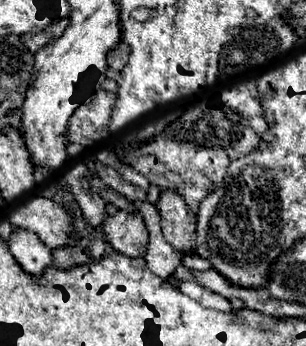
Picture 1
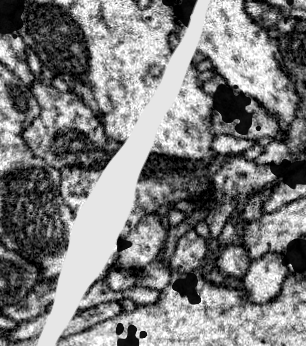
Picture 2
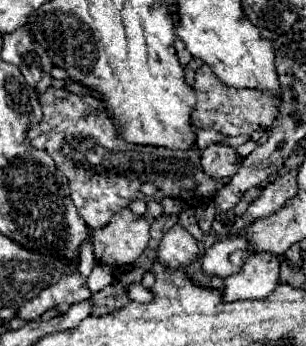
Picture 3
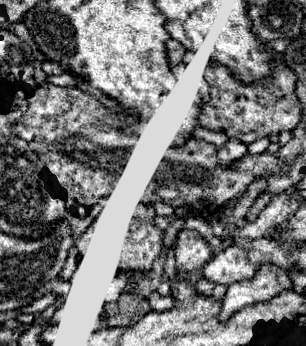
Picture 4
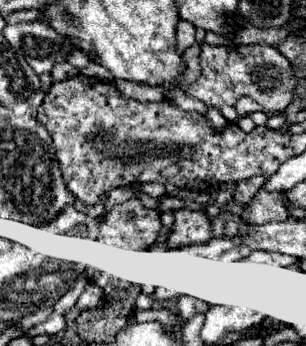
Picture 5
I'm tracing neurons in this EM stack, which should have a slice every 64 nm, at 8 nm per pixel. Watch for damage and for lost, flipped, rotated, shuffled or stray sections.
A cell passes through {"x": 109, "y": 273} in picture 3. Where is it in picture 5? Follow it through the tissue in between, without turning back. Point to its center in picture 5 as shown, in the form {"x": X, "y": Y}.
{"x": 93, "y": 293}

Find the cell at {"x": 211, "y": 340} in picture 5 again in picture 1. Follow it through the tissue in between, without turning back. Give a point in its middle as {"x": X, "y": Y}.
{"x": 28, "y": 252}

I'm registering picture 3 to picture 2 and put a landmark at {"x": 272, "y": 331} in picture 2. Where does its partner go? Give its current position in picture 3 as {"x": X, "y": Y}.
{"x": 265, "y": 328}

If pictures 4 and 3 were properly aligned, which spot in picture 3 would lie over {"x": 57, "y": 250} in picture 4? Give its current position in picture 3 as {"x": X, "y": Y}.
{"x": 69, "y": 255}

